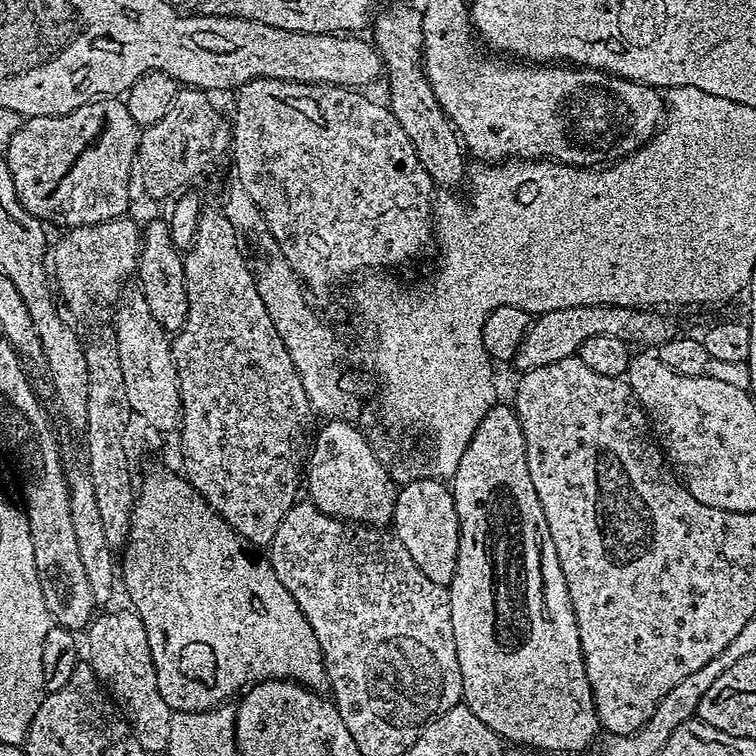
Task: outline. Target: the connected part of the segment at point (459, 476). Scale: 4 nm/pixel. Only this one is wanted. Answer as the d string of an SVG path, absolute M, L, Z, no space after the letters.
M500 402L489 410L486 418L482 418L478 430L474 430L474 438L470 438L470 446L466 446L466 454L462 454L462 462L458 462L455 476L451 477L450 487L454 510L458 510L460 537L456 573L452 583L447 585L447 590L450 598L450 623L454 625L454 646L458 650L458 670L462 674L463 703L467 704L474 714L478 714L478 718L482 718L482 722L486 722L486 726L490 726L490 730L494 730L497 736L505 741L513 740L513 745L527 746L529 749L545 748L548 752L580 752L602 727L599 717L596 716L596 703L590 690L590 678L586 674L578 622L570 602L566 578L562 574L558 550L546 526L542 502L538 502L538 490L534 490L534 482L530 482L530 466L526 466L526 438L522 434L515 407L508 405L507 408Z

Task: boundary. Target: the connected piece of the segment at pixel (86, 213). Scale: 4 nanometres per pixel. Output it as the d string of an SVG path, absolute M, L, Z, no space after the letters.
M101 98L78 106L70 114L27 117L10 140L6 157L17 198L25 211L37 221L65 224L65 229L71 230L81 224L105 224L127 213L124 211L128 208L128 183L134 180L139 144L138 125L130 118L127 103L120 98Z

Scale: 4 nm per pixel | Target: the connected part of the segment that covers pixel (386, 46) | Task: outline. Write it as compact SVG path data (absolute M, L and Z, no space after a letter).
M396 4L393 8L386 8L375 17L371 25L371 35L386 69L386 80L388 76L386 103L391 108L394 118L398 118L402 130L406 130L406 138L410 138L418 154L418 162L426 166L426 174L430 174L432 181L437 185L460 184L463 180L465 183L466 149L456 128L445 114L444 107L438 102L422 67L424 25L421 9L411 8L408 4Z

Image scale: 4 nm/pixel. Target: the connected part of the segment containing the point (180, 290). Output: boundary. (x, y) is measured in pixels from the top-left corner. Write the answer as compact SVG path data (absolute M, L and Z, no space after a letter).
M152 220L142 228L142 247L140 249L140 262L138 277L140 288L150 314L158 320L169 334L179 332L186 322L190 310L190 302L186 294L186 274L184 273L184 257L181 249L174 246L172 234L168 229L168 220Z

